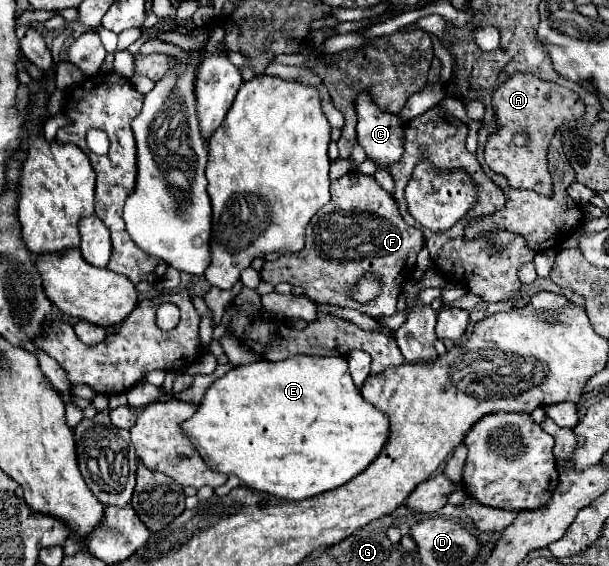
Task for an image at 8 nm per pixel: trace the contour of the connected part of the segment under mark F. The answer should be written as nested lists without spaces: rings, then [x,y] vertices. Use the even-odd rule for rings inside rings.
[[[351,171],[331,183],[331,201],[319,209],[313,217],[313,221],[307,225],[307,241],[305,247],[299,253],[281,255],[275,261],[267,261],[261,269],[261,279],[265,283],[277,285],[281,281],[287,281],[291,285],[301,285],[305,289],[305,295],[315,303],[327,303],[327,305],[339,305],[361,309],[369,317],[389,317],[397,313],[397,295],[401,293],[401,287],[407,279],[413,277],[415,271],[415,259],[417,253],[423,249],[423,233],[411,225],[407,225],[399,213],[399,207],[391,195],[387,195],[375,181],[375,177],[361,175],[359,171]],[[365,271],[375,271],[383,279],[383,291],[377,299],[373,299],[369,305],[359,305],[347,295],[347,287],[357,281],[359,275]]]

